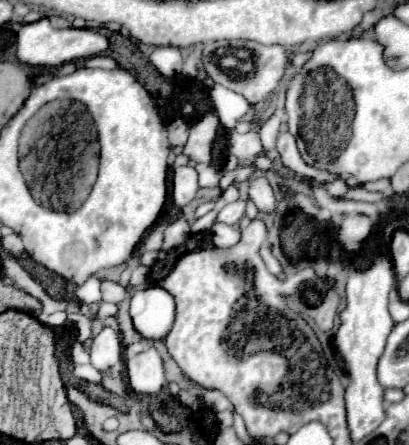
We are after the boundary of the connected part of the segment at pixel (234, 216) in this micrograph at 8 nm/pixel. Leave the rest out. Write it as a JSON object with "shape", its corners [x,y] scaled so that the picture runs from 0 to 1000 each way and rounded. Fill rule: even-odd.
{"shape":[[[601,449],[562,454],[562,458],[553,458],[553,463],[533,476],[528,494],[533,494],[533,499],[548,499],[548,503],[562,503],[562,508],[577,508],[577,503],[587,499],[587,490],[597,485],[597,472],[601,472]]]}

